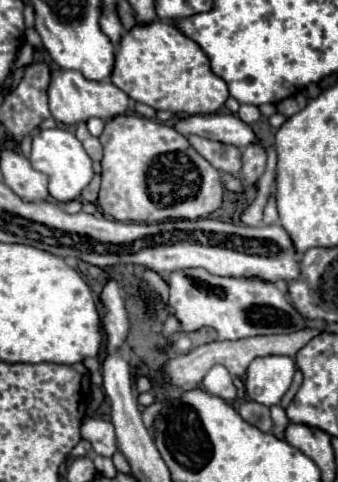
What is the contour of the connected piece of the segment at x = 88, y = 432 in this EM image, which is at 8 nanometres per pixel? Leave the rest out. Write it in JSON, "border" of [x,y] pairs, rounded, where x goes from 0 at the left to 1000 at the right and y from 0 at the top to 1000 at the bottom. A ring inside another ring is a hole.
{"border":[[[249,865],[243,886],[237,886],[237,902],[243,902],[243,911],[272,919],[278,940],[308,944],[308,948],[337,944],[343,911],[337,911],[337,886],[325,873],[290,873],[290,869]]]}

